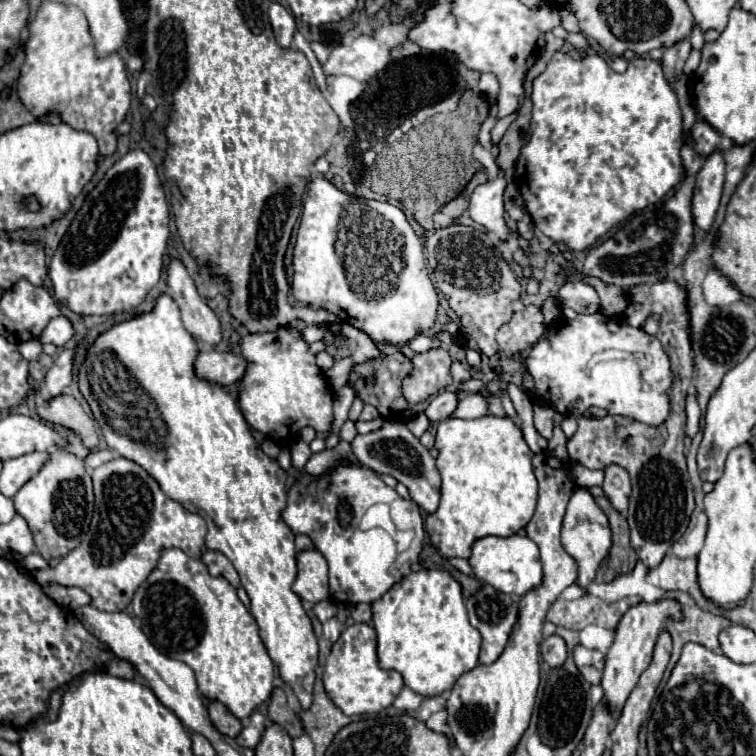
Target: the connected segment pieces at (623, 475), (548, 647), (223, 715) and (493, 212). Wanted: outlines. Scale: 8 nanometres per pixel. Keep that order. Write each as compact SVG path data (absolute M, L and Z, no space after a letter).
M610 465L606 467L606 477L604 477L604 485L602 485L606 497L610 499L610 503L624 513L628 509L628 499L630 499L630 477L628 471L622 469L620 465Z
M550 635L548 639L544 639L540 651L542 651L542 659L544 659L550 667L560 667L560 665L566 661L566 657L568 657L566 643L564 643L564 639L558 637L558 635Z
M210 701L208 705L208 713L210 713L210 719L212 723L216 725L216 729L228 737L236 737L242 729L242 723L238 717L234 717L226 705L222 705L220 701Z
M500 173L496 181L488 181L486 185L476 187L468 201L468 217L484 225L500 239L508 239L510 235L510 229L504 221L504 203L502 203L504 189L506 189L506 179Z

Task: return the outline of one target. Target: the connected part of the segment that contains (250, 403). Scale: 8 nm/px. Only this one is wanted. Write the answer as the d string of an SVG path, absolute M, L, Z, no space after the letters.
M284 327L280 337L272 337L272 333L256 333L242 337L242 355L248 361L246 373L238 383L240 389L240 407L250 427L260 431L264 437L278 445L292 445L298 439L302 427L312 427L318 433L328 433L332 427L332 401L334 393L324 375L320 375L320 367L316 365L316 357L308 351L308 343L302 339L300 331L294 327Z

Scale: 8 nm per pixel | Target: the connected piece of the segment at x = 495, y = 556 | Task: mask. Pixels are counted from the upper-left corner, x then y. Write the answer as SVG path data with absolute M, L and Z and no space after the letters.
M512 535L512 537L480 537L472 543L472 553L468 557L472 573L476 579L500 589L502 593L524 595L542 581L542 563L538 557L538 547L532 539Z

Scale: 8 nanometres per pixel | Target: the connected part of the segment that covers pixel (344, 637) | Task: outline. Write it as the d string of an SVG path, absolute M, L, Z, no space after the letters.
M354 623L342 631L338 641L332 645L332 653L324 667L324 687L328 697L342 713L364 715L378 713L392 705L396 695L402 691L402 675L398 671L384 671L376 659L376 631L368 623Z

